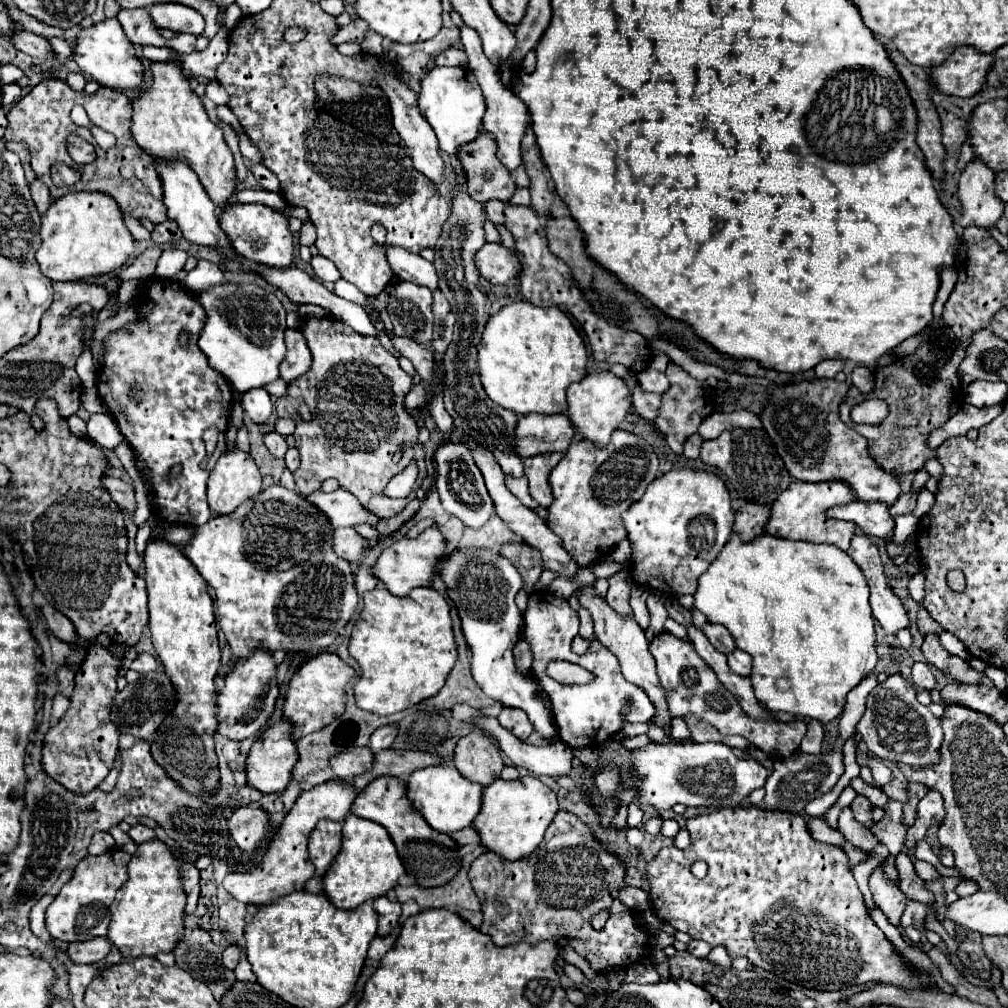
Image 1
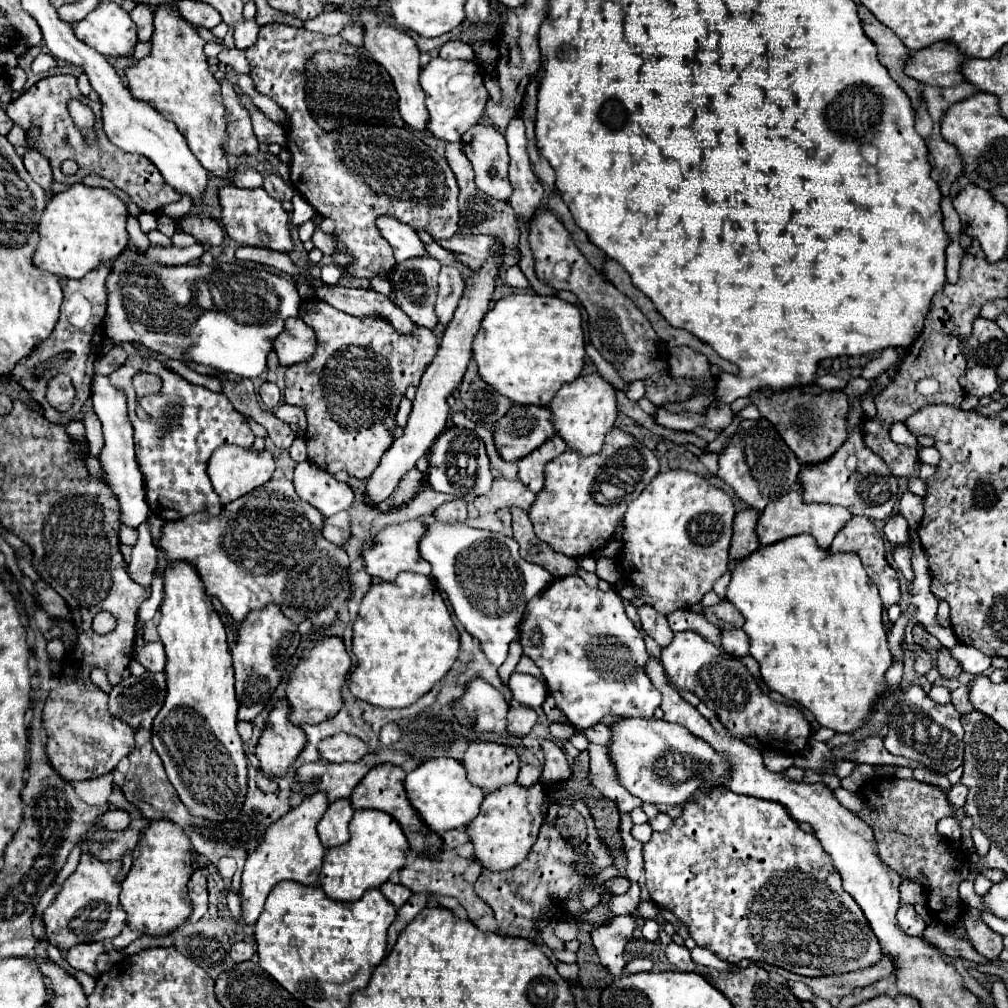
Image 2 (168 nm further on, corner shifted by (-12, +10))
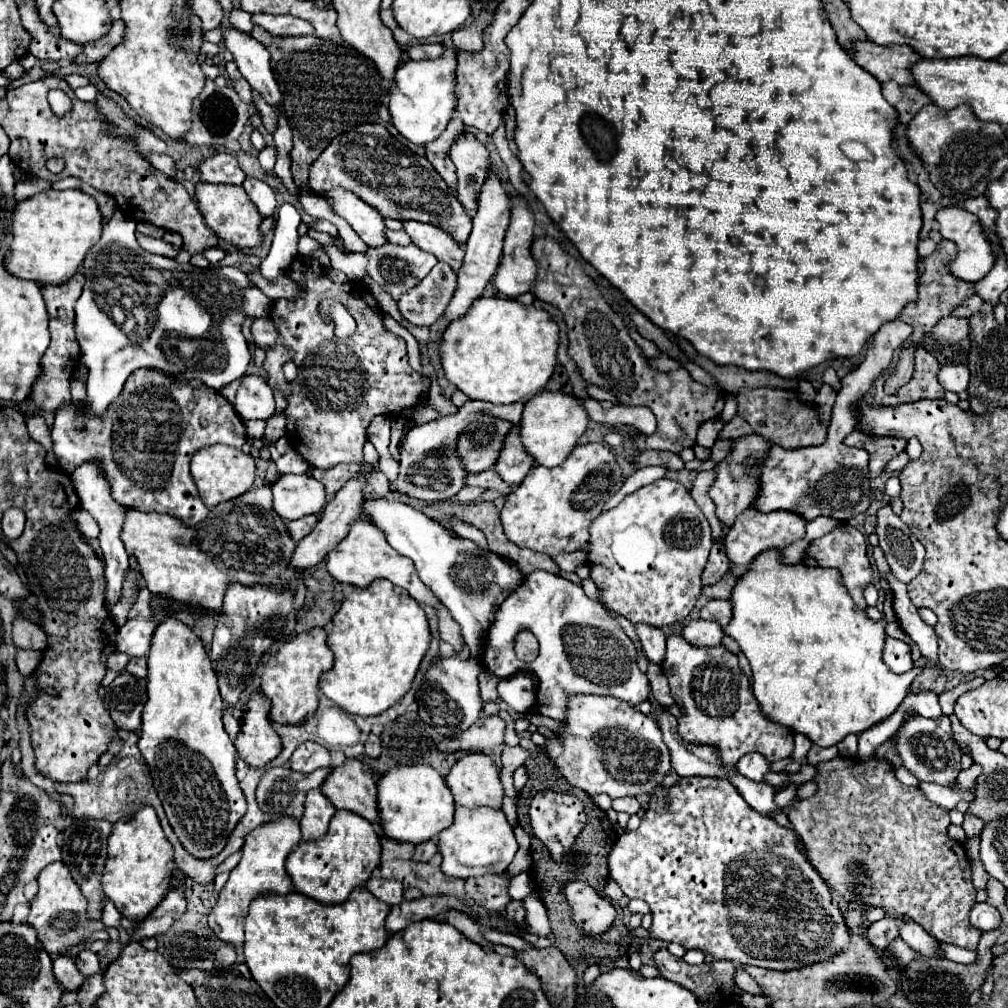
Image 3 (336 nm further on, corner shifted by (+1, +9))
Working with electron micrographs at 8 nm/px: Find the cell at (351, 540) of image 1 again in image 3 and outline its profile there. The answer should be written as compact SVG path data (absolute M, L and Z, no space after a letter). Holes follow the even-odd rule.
M305 516L305 518L299 518L299 520L291 520L287 528L289 528L289 532L295 540L301 540L313 530L315 524L317 524L317 516Z

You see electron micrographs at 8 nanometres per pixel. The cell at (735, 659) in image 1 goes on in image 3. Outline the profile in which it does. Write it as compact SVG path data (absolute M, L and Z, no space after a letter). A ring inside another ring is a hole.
M691 620L683 628L683 638L693 646L721 646L725 632L717 622Z

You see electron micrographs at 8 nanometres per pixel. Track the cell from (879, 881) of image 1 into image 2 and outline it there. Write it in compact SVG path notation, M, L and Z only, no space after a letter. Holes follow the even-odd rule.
M904 905L904 907L898 909L898 925L900 925L902 931L906 931L914 937L922 937L924 929L926 929L926 923L922 921L922 917L910 905Z

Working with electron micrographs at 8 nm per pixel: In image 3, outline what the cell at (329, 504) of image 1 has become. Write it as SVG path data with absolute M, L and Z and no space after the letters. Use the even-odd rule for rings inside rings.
M283 474L273 484L273 510L281 518L297 520L309 514L321 514L325 504L325 486L307 474Z

